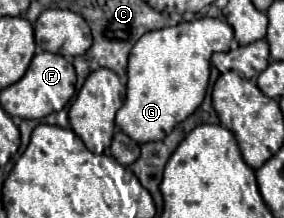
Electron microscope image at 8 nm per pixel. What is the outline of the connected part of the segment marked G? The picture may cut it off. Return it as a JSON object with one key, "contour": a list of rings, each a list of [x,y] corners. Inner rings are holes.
{"contour":[[[197,18],[193,22],[181,22],[177,26],[145,34],[129,56],[129,86],[125,104],[117,112],[117,126],[139,144],[163,140],[165,134],[169,134],[177,124],[181,124],[201,106],[209,82],[211,56],[219,50],[230,50],[233,37],[233,28],[219,18]],[[175,74],[179,76],[175,78]]]}

